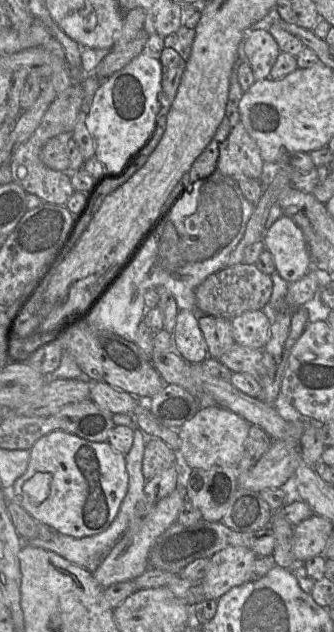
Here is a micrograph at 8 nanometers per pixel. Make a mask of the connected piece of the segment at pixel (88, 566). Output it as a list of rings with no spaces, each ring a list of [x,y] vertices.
[[[126,413],[113,414],[112,421],[115,426],[125,425],[134,430],[134,437],[132,447],[130,451],[125,455],[126,469],[129,476],[128,491],[121,503],[116,518],[113,520],[108,529],[102,533],[83,538],[73,538],[71,536],[57,534],[51,540],[43,540],[39,537],[35,537],[31,540],[21,539],[23,542],[23,547],[25,545],[29,545],[43,548],[51,552],[55,552],[56,554],[68,560],[69,562],[86,569],[91,574],[98,568],[98,566],[106,557],[110,549],[114,546],[114,544],[118,541],[118,539],[123,535],[123,533],[128,528],[128,524],[132,518],[135,507],[138,504],[138,502],[143,498],[144,486],[146,483],[146,480],[142,473],[142,463],[144,457],[144,449],[146,443],[149,440],[149,436],[146,435],[142,430],[138,429],[134,420],[131,418],[130,415]]]

